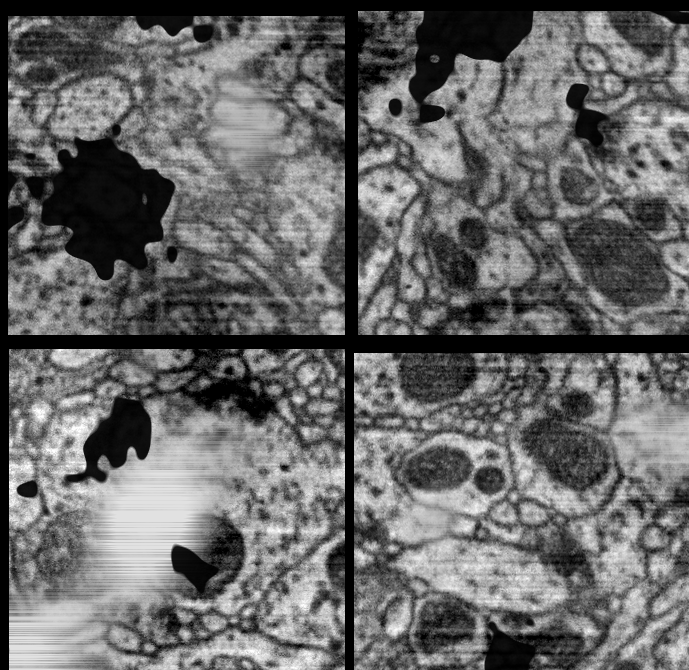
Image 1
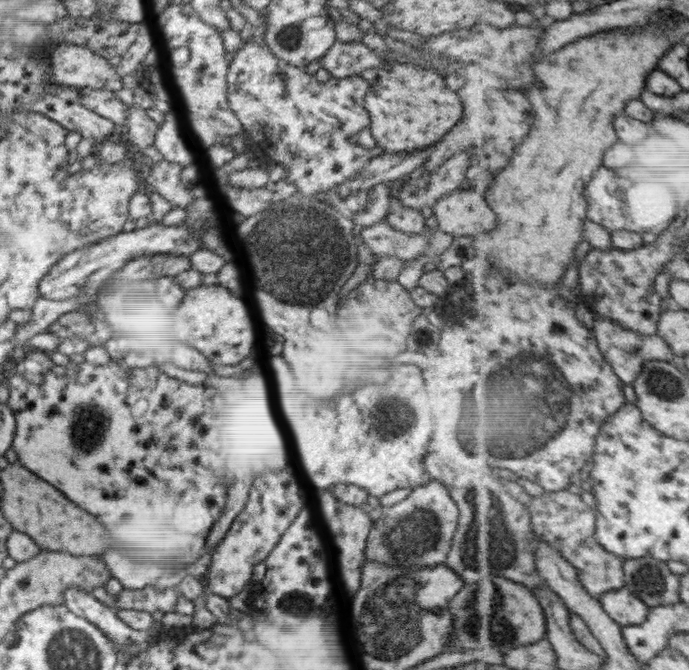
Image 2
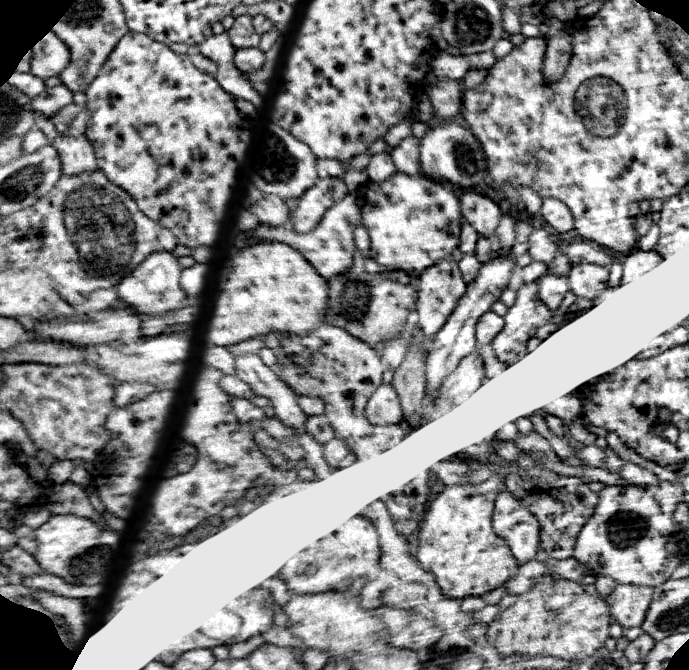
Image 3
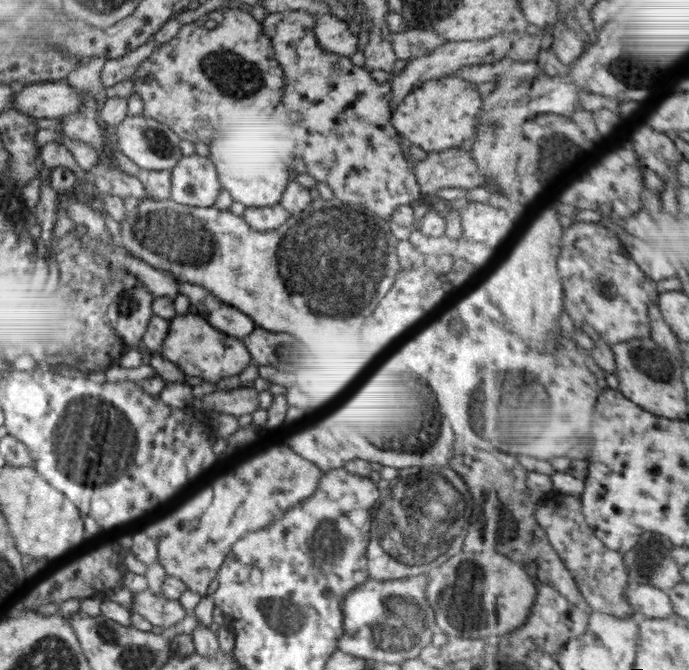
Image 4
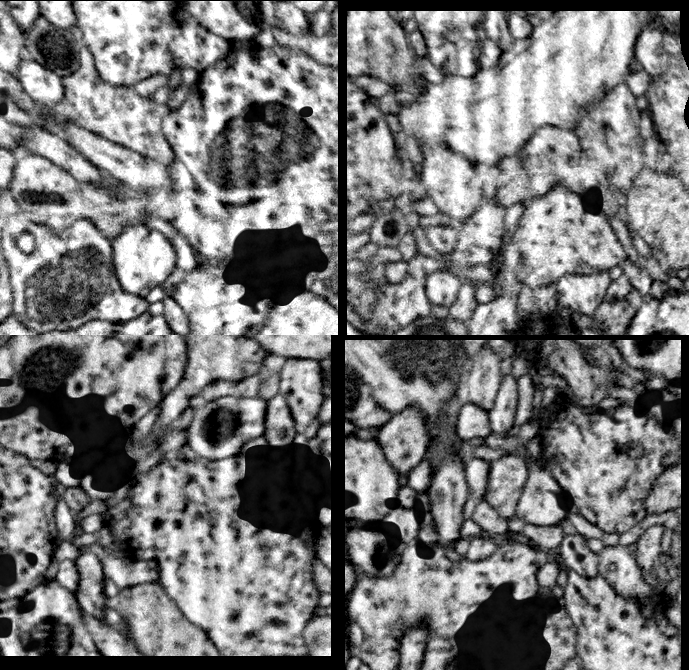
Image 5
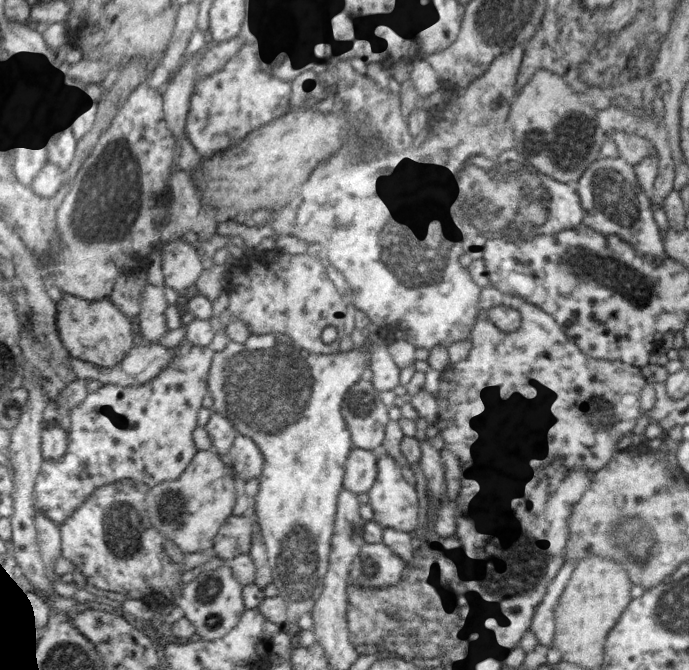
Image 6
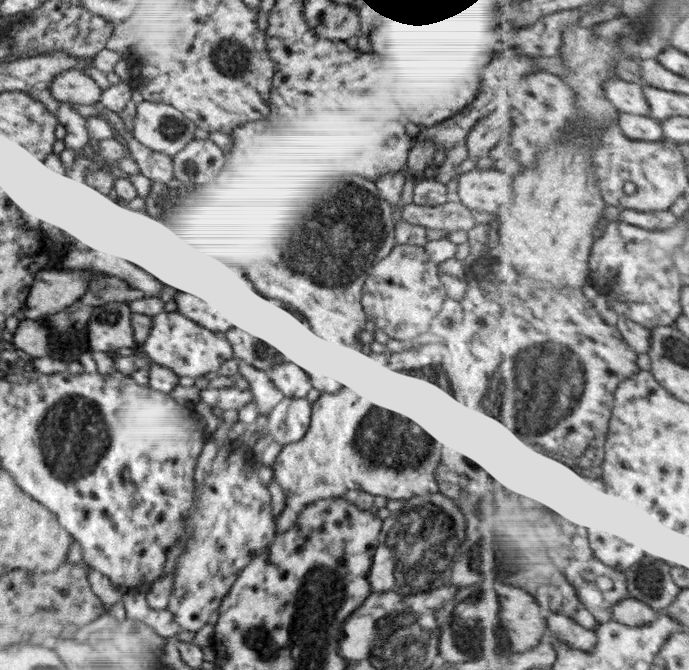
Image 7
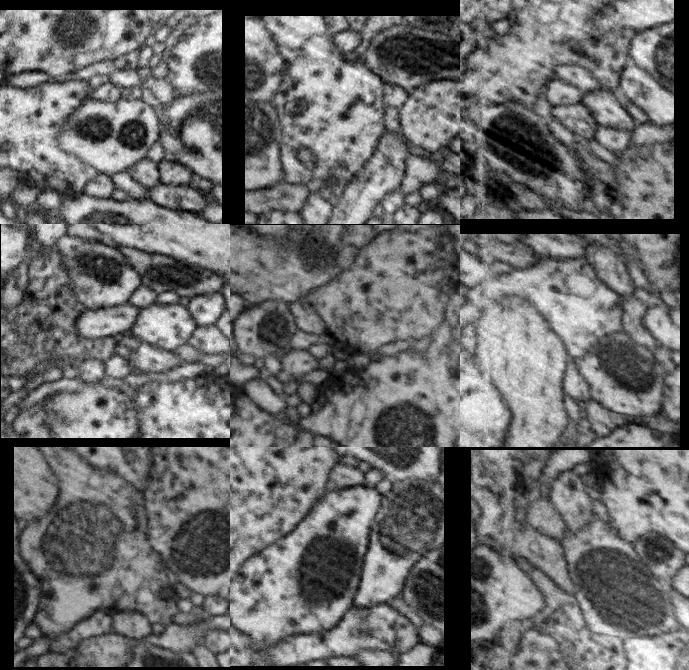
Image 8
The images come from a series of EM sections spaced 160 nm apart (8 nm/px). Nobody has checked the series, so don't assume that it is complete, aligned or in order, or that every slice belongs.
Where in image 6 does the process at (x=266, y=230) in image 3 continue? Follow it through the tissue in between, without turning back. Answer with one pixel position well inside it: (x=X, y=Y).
(x=386, y=376)

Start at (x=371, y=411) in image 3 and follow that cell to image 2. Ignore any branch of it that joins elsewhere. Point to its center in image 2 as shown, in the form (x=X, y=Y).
(x=383, y=241)

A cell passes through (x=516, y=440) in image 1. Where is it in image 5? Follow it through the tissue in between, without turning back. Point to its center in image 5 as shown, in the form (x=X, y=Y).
(x=484, y=380)

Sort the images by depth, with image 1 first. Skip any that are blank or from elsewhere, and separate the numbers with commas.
1, 8, 6, 4, 7, 2, 5, 3

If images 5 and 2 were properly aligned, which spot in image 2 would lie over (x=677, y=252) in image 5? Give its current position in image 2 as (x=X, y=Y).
(x=382, y=1)

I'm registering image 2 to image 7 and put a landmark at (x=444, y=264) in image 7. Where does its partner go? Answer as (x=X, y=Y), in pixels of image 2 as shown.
(x=415, y=287)

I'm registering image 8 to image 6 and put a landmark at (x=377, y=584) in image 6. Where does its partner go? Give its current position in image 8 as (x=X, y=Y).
(x=98, y=281)

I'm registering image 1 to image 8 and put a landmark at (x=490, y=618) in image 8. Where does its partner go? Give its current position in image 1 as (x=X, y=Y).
(x=492, y=291)

